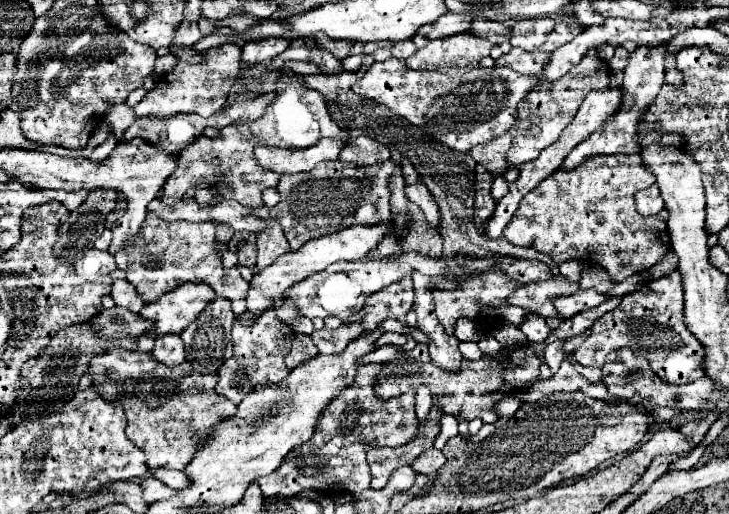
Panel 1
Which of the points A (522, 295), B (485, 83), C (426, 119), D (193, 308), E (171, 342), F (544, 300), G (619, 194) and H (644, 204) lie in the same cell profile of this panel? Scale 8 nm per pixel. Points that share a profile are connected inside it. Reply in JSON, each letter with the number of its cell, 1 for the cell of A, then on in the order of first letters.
{"A":1,"B":2,"C":2,"D":3,"E":4,"F":1,"G":5,"H":6}

